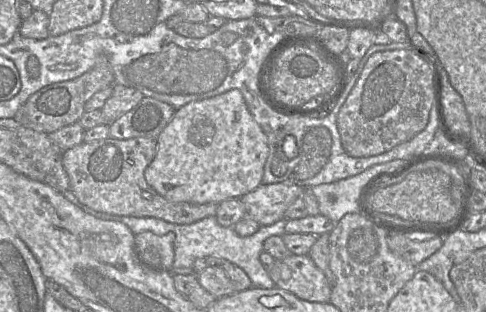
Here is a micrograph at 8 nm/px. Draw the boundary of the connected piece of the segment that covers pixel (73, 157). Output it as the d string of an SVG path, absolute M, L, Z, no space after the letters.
M109 137L103 140L82 142L63 153L63 166L69 176L71 191L85 206L99 213L114 216L153 217L177 225L188 225L207 217L215 217L217 204L173 203L166 200L151 188L145 179L145 170L157 153L157 139L136 137L131 139L115 139Z

